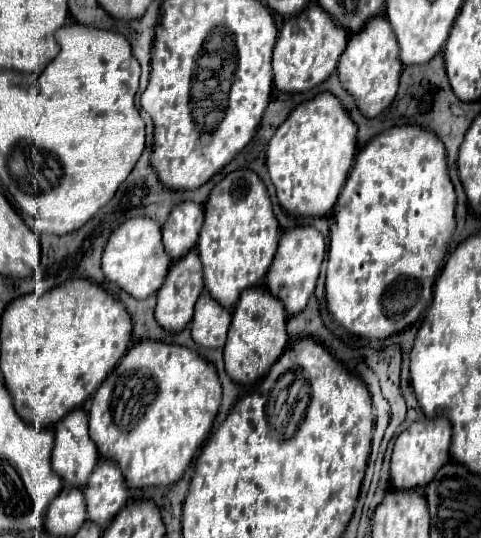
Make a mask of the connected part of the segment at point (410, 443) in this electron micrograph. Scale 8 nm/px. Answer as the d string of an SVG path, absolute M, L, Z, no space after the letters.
M446 417L416 421L408 429L404 429L394 443L394 453L390 463L392 485L398 489L414 489L428 485L434 479L436 471L450 459L450 435L452 435L452 425Z

